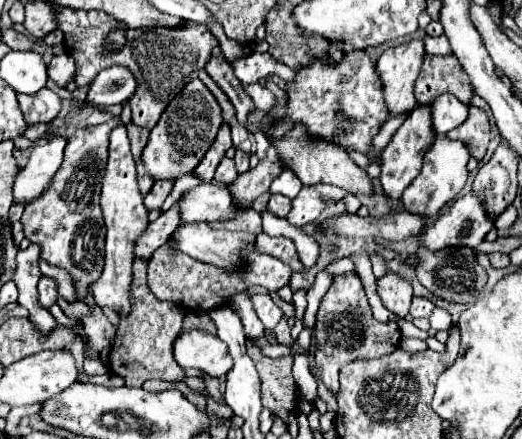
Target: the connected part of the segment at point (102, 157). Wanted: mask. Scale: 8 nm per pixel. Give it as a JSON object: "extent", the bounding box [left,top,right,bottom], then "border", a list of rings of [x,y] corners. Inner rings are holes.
{"extent":[22,116,122,300],"border":[[[114,116],[110,122],[104,122],[100,126],[82,128],[72,138],[68,138],[68,144],[64,150],[64,162],[54,174],[48,190],[40,198],[30,202],[22,216],[26,238],[42,246],[42,258],[48,264],[64,268],[72,276],[72,280],[76,282],[74,286],[76,286],[78,300],[86,298],[90,286],[100,278],[104,268],[104,218],[100,212],[100,188],[102,188],[102,176],[108,160],[108,136],[116,126],[122,126],[120,116]]]}

